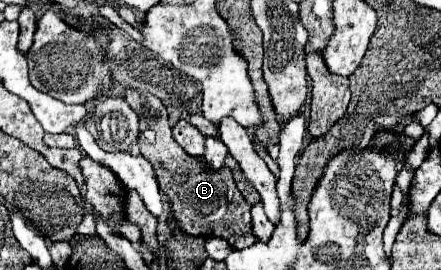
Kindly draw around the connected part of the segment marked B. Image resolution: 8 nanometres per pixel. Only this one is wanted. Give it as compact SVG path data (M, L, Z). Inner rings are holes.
M126 90L124 94L130 108L138 110L140 118L140 154L150 160L154 172L158 176L158 184L168 196L172 204L172 212L178 218L178 226L190 236L220 236L224 238L234 250L248 248L256 242L250 224L250 206L246 204L244 196L234 184L232 172L224 166L220 170L210 170L202 156L192 158L176 144L172 138L172 130L168 126L168 112L162 100L158 100L150 92Z

